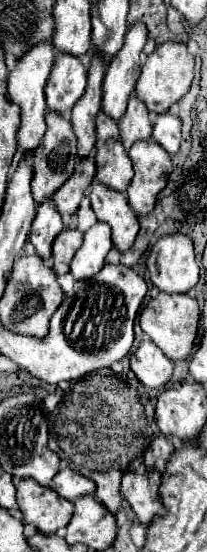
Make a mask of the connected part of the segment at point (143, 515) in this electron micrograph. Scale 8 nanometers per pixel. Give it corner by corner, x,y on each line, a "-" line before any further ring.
126,473
122,477
122,497
130,503
140,523
148,527
156,517
166,515
166,507
158,495
160,473

